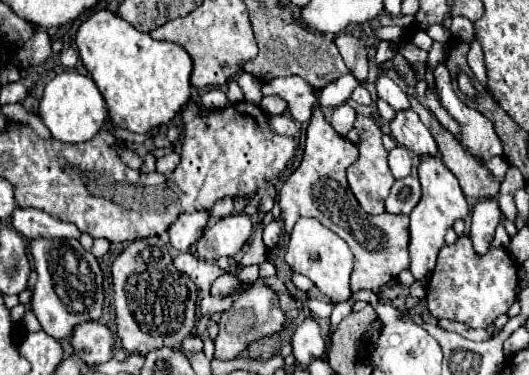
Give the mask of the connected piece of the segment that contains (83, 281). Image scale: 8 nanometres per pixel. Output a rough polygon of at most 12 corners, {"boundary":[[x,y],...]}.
{"boundary":[[78,240],[30,242],[30,306],[70,338],[102,316],[102,270]]}

